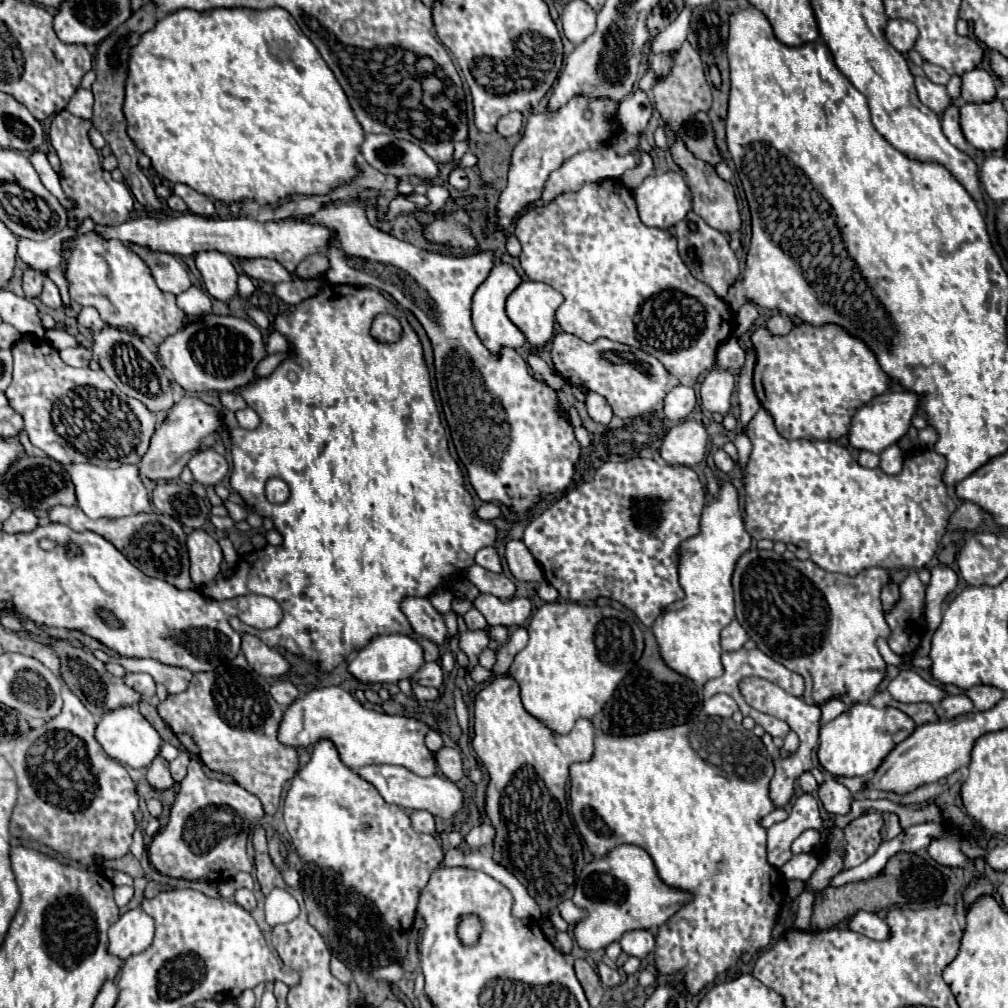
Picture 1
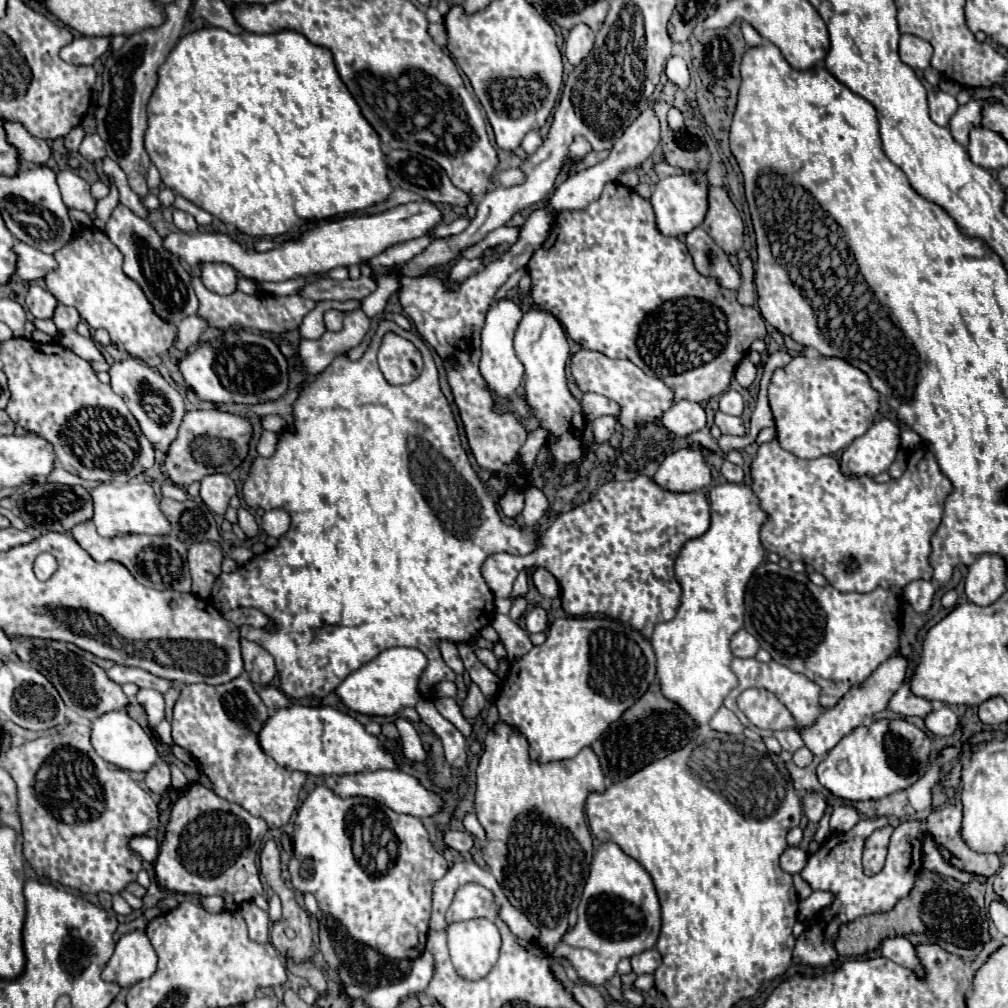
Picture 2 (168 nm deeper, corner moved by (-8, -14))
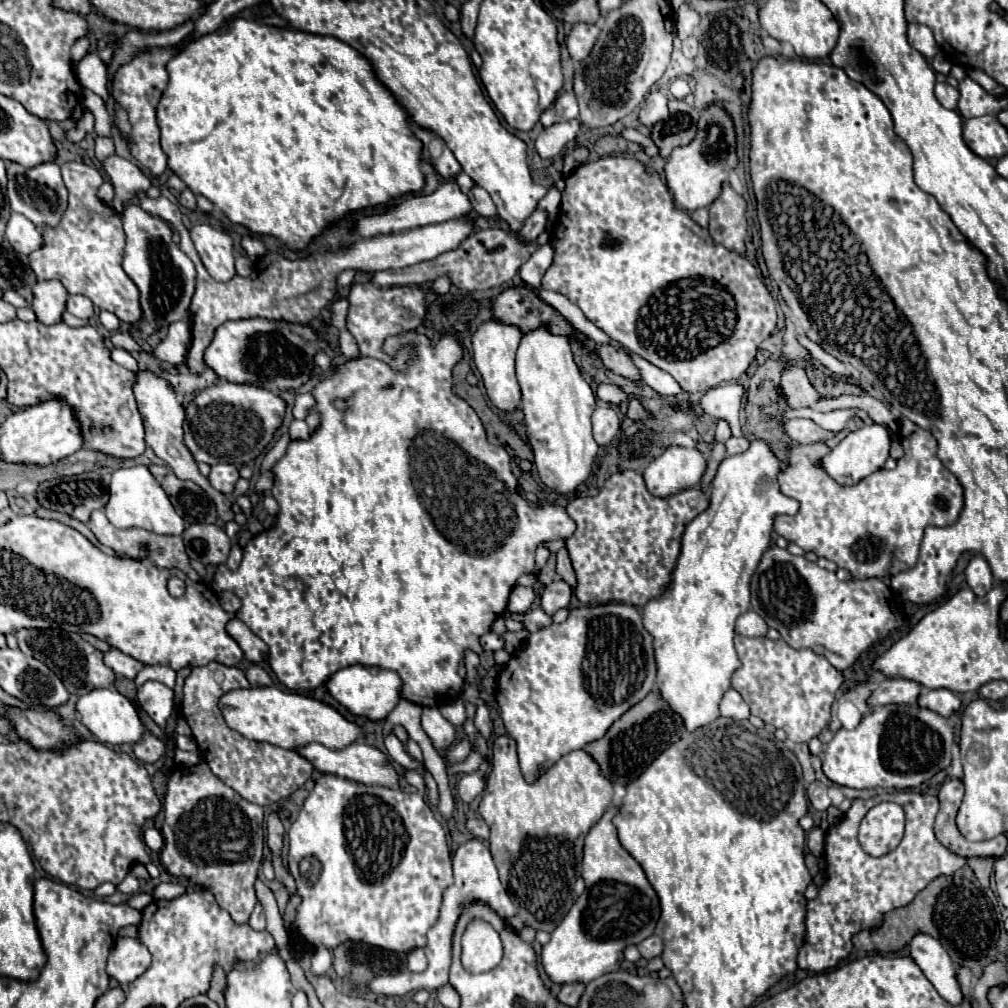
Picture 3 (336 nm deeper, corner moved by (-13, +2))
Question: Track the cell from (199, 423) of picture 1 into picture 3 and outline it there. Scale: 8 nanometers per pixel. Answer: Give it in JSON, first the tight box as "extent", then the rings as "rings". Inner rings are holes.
{"extent":[185,382,285,464],"rings":[[[219,382],[195,396],[185,408],[185,446],[193,454],[195,462],[205,464],[247,464],[255,460],[271,442],[275,428],[279,428],[285,414],[285,402],[263,388],[251,384]]]}

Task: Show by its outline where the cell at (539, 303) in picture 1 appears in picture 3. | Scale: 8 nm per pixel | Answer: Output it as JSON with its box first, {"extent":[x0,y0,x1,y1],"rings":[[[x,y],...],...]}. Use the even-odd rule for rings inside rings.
{"extent":[517,324,599,494],"rings":[[[541,324],[539,328],[525,332],[525,336],[521,338],[519,350],[517,350],[517,380],[519,380],[521,392],[523,392],[521,408],[525,412],[529,444],[535,454],[535,464],[537,464],[539,476],[555,492],[569,494],[581,482],[587,480],[593,460],[599,450],[599,446],[595,444],[595,440],[591,436],[591,414],[597,408],[595,394],[593,394],[591,386],[585,382],[585,378],[581,376],[577,364],[573,360],[569,338],[551,334],[547,324]]]}

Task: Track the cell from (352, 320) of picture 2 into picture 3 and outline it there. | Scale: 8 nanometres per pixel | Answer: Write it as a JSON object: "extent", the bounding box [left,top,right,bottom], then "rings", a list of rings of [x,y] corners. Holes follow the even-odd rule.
{"extent":[347,274,451,358],"rings":[[[447,274],[439,276],[433,284],[431,290],[421,290],[421,288],[409,288],[409,286],[393,286],[393,288],[377,288],[371,282],[361,282],[353,284],[349,290],[349,314],[347,314],[347,330],[353,334],[357,340],[357,346],[363,356],[373,356],[373,358],[385,358],[381,352],[381,344],[387,336],[403,332],[403,330],[413,330],[421,326],[421,320],[425,316],[427,306],[447,294],[451,290],[451,280]]]}

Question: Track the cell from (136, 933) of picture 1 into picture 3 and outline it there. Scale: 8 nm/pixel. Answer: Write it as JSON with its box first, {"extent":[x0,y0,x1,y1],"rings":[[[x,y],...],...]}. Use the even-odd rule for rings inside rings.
{"extent":[107,938,151,984],"rings":[[[117,938],[107,958],[107,974],[119,984],[129,984],[151,966],[151,952],[139,938]]]}

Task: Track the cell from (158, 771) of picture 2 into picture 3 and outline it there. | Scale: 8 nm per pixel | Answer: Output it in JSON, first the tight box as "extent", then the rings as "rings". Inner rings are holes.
{"extent":[133,732,165,764],"rings":[[[145,732],[145,740],[141,740],[141,744],[135,744],[133,752],[141,762],[155,764],[165,754],[165,742],[155,738],[151,732]]]}

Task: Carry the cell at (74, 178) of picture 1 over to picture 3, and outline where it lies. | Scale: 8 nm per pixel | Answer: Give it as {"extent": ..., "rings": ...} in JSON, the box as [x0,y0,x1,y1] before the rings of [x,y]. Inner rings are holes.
{"extent":[121,204,197,332],"rings":[[[125,204],[121,212],[121,222],[127,234],[123,270],[137,284],[141,292],[141,308],[145,316],[145,332],[169,326],[175,320],[189,318],[189,304],[195,294],[197,272],[193,262],[181,252],[179,244],[173,242],[173,232],[165,220],[145,212],[137,204]]]}

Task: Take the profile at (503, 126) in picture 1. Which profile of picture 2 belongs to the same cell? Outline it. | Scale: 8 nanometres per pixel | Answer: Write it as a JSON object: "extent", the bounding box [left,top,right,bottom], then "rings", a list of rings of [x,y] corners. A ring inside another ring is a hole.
{"extent":[522,132,544,154],"rings":[[[528,132],[526,138],[522,140],[522,148],[524,148],[528,154],[534,154],[534,152],[540,148],[542,142],[544,142],[544,138],[542,138],[538,132]]]}

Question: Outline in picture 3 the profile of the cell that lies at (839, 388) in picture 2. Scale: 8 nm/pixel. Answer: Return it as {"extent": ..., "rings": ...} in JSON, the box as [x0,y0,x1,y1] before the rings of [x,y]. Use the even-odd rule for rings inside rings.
{"extent":[785,418,835,444],"rings":[[[795,418],[785,422],[785,434],[797,444],[813,444],[813,442],[829,440],[835,436],[835,432],[823,430],[813,420],[805,420],[805,418]]]}

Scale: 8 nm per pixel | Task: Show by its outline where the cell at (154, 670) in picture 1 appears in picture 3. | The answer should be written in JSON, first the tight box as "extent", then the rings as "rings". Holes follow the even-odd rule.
{"extent":[103,648,145,680],"rings":[[[111,648],[111,650],[105,654],[103,662],[105,662],[117,676],[125,676],[125,678],[131,678],[131,680],[133,680],[135,674],[145,666],[143,662],[139,662],[139,660],[127,656],[127,654],[123,654],[123,652],[117,650],[117,648]]]}

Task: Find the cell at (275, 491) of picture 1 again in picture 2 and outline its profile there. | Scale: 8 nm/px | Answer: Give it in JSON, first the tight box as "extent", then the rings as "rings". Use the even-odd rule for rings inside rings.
{"extent":[262,510,290,538],"rings":[[[270,510],[262,516],[262,530],[274,538],[280,538],[290,526],[290,516],[284,510]]]}

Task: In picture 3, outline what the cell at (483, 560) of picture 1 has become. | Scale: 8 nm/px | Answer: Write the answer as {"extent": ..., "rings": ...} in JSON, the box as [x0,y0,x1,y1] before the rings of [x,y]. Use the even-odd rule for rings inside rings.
{"extent":[567,470,709,608],"rings":[[[635,470],[613,474],[595,496],[573,498],[567,514],[577,522],[577,530],[567,538],[567,552],[577,574],[575,596],[585,604],[625,602],[639,608],[663,596],[681,550],[681,532],[707,506],[709,498],[701,488],[667,498],[653,496]]]}

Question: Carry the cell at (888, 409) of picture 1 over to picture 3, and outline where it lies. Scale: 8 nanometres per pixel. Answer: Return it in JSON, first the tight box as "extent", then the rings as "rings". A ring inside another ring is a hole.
{"extent":[823,424,891,484],"rings":[[[869,424],[869,426],[861,426],[853,432],[849,432],[833,450],[829,456],[825,456],[823,466],[829,472],[829,476],[833,476],[837,482],[843,484],[855,484],[861,478],[873,474],[875,470],[883,468],[885,460],[889,458],[889,446],[891,446],[891,438],[889,438],[889,430],[883,424]]]}

